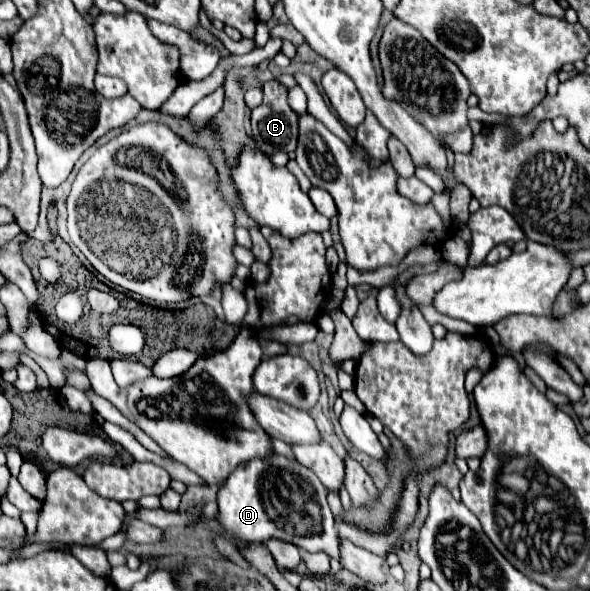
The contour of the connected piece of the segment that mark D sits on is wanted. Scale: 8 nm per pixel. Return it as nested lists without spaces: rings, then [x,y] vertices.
[[[271,453],[265,459],[241,463],[219,489],[217,503],[223,531],[237,541],[265,543],[271,537],[279,537],[305,551],[329,551],[331,557],[339,557],[339,537],[335,519],[327,505],[327,489],[313,471],[297,461]]]

